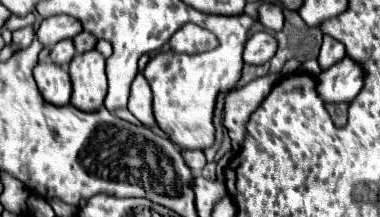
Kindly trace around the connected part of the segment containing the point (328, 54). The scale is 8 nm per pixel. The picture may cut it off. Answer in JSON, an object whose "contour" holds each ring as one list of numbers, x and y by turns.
{"contour":[[324,34,324,42,322,42,322,48,320,48,320,54,318,54,318,62,320,62,322,70,330,68,332,64,336,64,338,60,342,60,344,56,346,56,344,44,340,44,332,36]]}

